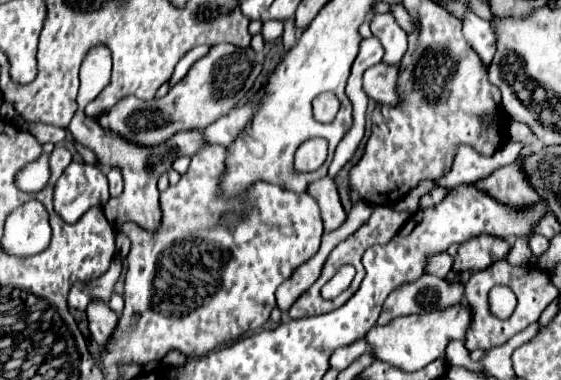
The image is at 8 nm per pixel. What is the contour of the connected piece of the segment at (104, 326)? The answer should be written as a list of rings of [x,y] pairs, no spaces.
[[[95,300],[87,308],[87,318],[89,318],[89,330],[91,330],[93,340],[101,348],[105,348],[109,344],[109,340],[111,340],[111,334],[113,334],[113,328],[117,326],[119,316],[105,302]]]

